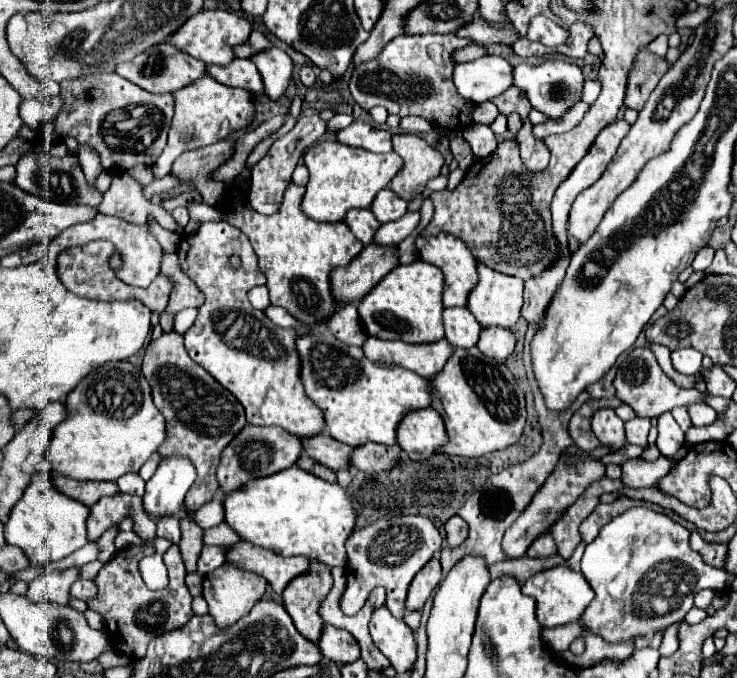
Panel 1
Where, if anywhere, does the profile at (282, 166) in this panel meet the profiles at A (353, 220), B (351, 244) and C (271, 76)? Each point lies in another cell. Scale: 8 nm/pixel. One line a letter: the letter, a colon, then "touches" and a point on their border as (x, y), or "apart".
A: apart
B: touches (258, 210)
C: apart

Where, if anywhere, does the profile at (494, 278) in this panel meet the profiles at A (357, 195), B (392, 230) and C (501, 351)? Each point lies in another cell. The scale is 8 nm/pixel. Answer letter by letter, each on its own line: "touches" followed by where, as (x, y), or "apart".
A: apart
B: apart
C: touches (497, 326)

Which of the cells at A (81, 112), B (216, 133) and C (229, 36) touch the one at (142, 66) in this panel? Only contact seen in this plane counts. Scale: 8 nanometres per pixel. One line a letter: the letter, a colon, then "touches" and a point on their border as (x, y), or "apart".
A: touches (140, 86)
B: touches (189, 84)
C: touches (185, 52)

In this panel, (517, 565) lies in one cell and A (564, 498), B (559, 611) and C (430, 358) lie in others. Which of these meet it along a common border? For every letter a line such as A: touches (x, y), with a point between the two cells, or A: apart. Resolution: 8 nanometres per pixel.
A: touches (516, 558)
B: touches (542, 571)
C: apart

